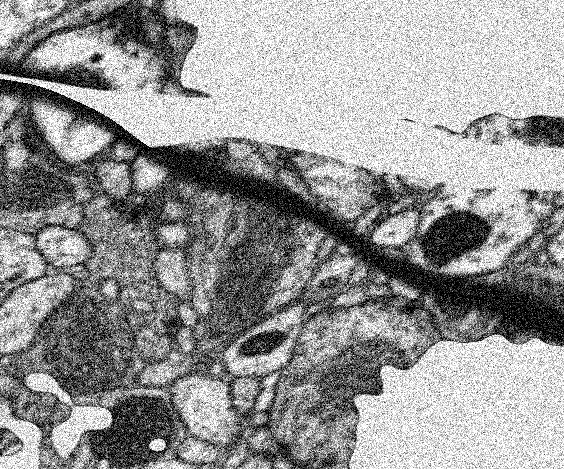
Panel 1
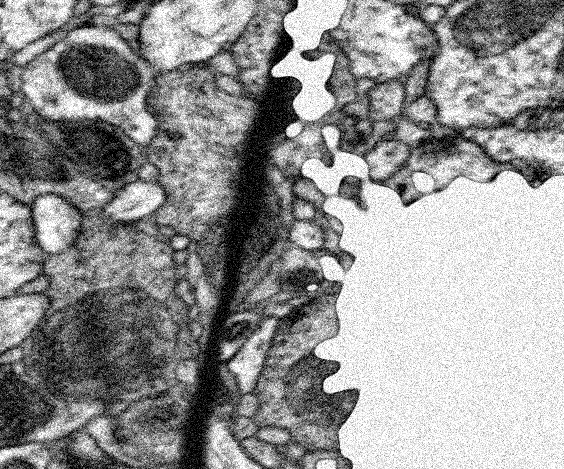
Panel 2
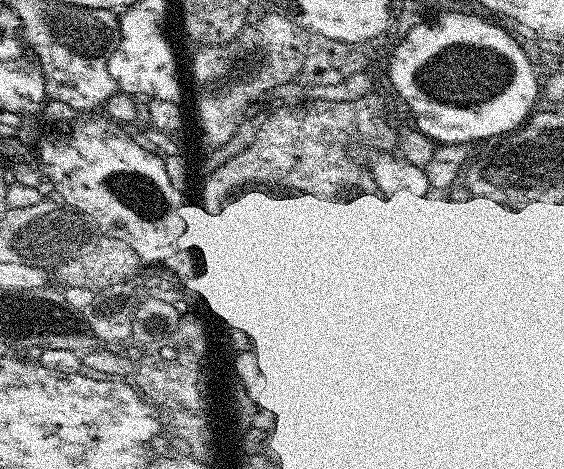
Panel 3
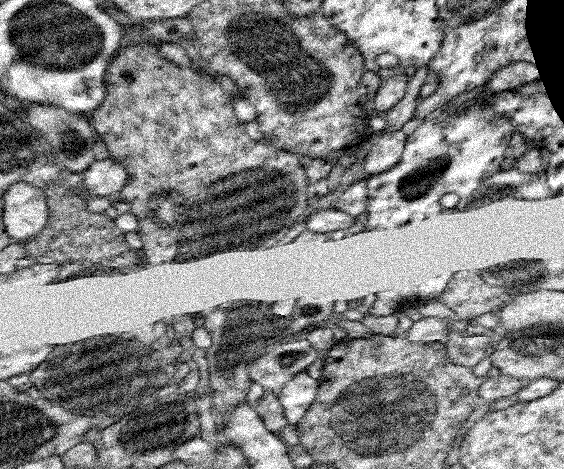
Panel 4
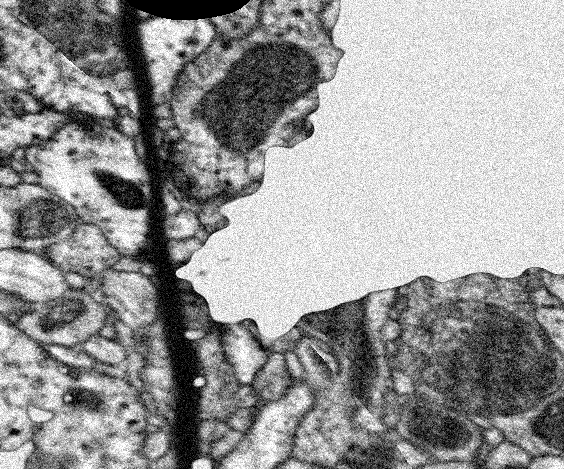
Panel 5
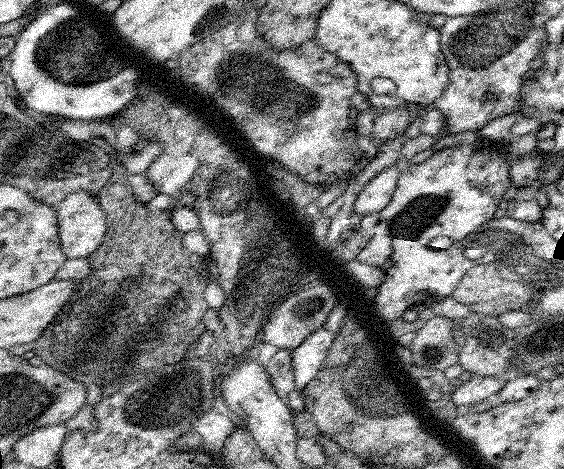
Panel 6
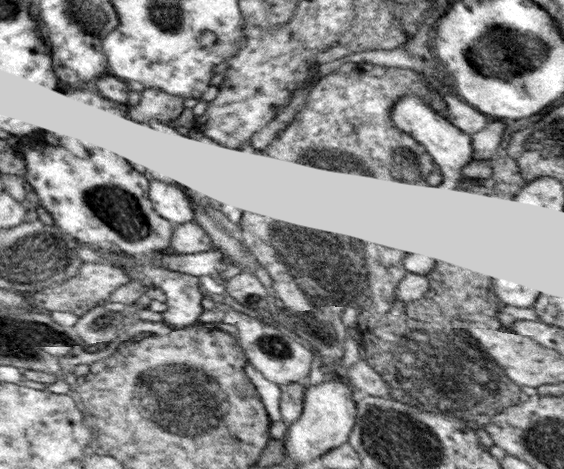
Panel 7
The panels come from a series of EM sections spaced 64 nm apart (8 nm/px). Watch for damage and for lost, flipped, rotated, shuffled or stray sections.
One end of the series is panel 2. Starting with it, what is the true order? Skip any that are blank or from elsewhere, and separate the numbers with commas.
2, 5, 4, 6, 3, 7, 1

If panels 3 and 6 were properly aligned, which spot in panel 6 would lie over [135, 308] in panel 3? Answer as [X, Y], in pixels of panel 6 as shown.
[456, 335]

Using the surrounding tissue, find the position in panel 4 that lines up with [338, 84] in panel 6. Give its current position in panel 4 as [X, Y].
[346, 63]

